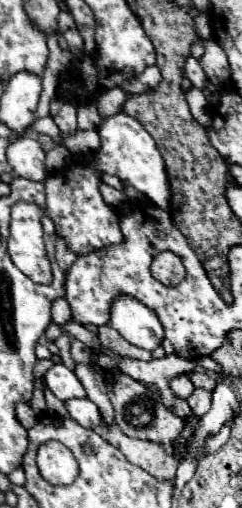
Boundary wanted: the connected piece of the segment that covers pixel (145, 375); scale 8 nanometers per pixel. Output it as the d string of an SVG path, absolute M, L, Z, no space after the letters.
M167 355L163 359L151 359L151 361L137 361L137 359L125 357L119 361L119 369L125 375L129 375L141 383L153 385L165 399L171 397L169 381L175 379L177 375L191 373L195 367L197 367L195 361L183 359L179 355Z

